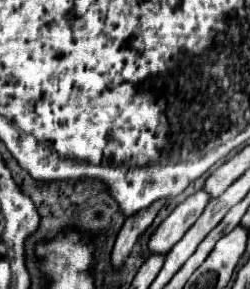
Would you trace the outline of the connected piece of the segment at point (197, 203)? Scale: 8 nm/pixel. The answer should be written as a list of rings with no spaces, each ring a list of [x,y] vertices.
[[[197,191],[195,195],[179,203],[173,209],[173,213],[149,237],[149,245],[147,245],[149,251],[153,255],[165,255],[185,235],[185,231],[197,221],[197,217],[203,213],[207,203],[209,203],[209,195],[205,191]]]

